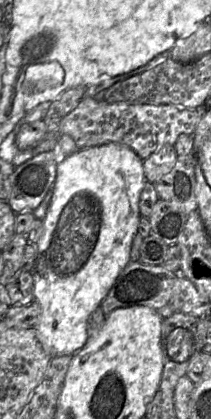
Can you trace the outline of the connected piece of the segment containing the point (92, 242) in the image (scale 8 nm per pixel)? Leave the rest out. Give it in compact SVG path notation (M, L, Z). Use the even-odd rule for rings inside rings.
M95 146L87 149L80 149L77 152L66 156L57 164L56 179L53 187L53 195L43 220L43 234L36 243L37 259L33 269L34 279L34 301L40 308L39 320L35 326L36 333L44 348L52 355L74 355L81 350L89 339L88 319L92 311L100 306L101 301L108 294L117 276L129 263L131 244L138 231L139 219L139 197L145 183L143 170L143 160L139 156L124 146Z

